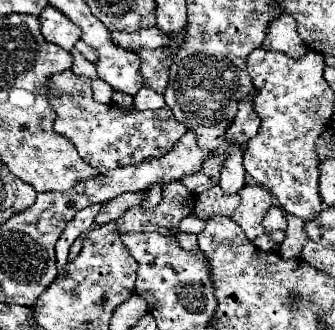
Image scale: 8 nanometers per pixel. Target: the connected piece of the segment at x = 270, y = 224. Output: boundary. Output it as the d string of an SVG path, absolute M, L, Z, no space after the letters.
M272 206L268 210L268 216L264 218L264 230L266 230L266 234L270 234L274 230L286 230L286 218L284 218L280 208Z

